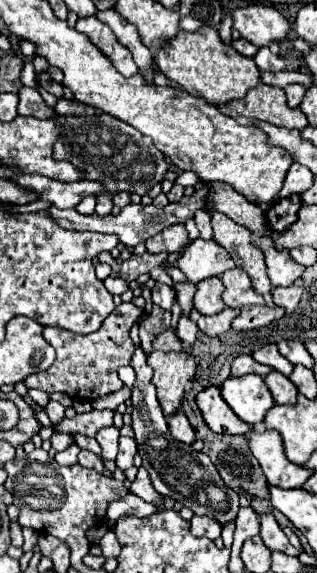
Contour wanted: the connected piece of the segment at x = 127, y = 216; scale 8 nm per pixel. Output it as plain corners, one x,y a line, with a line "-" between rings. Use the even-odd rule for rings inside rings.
207,183
207,187
203,185
203,187
195,189
193,195
185,195
181,201
169,203
169,205
163,207
163,209
157,209
157,207
153,207
153,205
133,205
133,203
129,203
127,207
121,209
119,215
105,215
105,217
101,217
101,215
97,215
97,213
93,213
93,215
81,215
81,213
77,213
75,209
63,209
63,211
61,211
61,209
57,209
57,207
51,207
49,213
51,213
51,217
53,217
55,221
59,221
59,225
65,227
65,229
111,233
111,235
117,235
123,245
135,247
137,243
145,243
149,237
153,237
155,233
163,231
163,229
169,227
169,225
185,223
187,219
193,219
195,211
207,209
207,193
209,193
209,191
211,191
211,185

